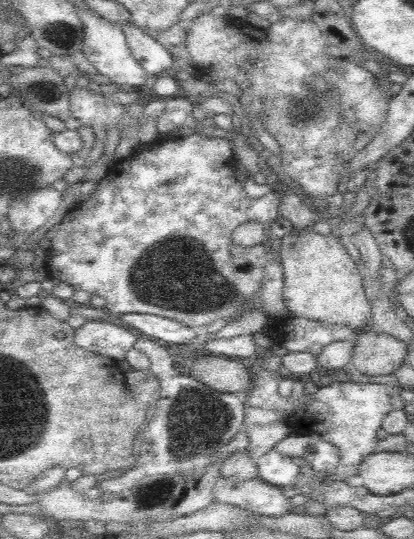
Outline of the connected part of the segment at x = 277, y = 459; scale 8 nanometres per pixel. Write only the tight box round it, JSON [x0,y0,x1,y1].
[257,449,301,488]

